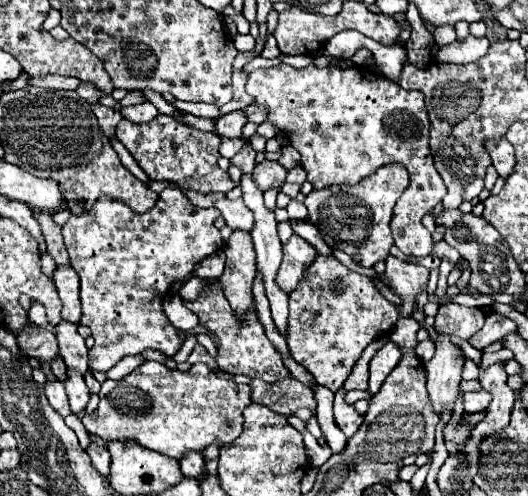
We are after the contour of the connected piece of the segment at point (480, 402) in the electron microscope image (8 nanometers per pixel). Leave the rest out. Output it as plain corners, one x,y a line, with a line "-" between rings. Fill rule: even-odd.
485,390
479,392
465,392
463,394
463,410
465,414
473,414
473,412
483,412
491,402
491,394

